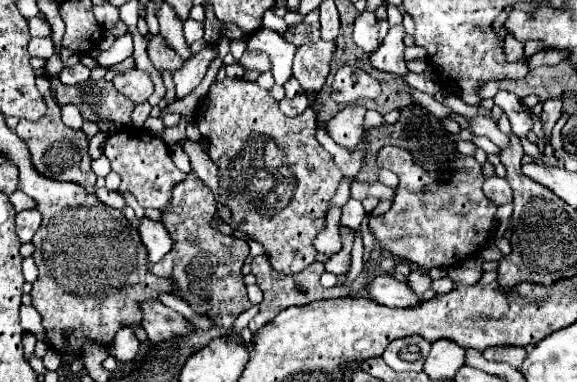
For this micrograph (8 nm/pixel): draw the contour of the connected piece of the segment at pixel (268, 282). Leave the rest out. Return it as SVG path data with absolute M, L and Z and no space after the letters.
M366 213L360 226L364 246L363 264L365 264L365 266L363 266L363 272L355 278L355 282L349 284L349 286L323 288L323 286L319 284L319 276L325 272L325 268L323 268L321 262L309 264L309 266L303 270L303 274L279 274L279 272L271 272L269 262L261 264L261 270L269 270L269 272L253 272L255 278L257 278L257 286L263 290L263 302L259 304L259 314L249 322L249 330L255 334L263 324L271 322L281 310L285 310L285 308L289 308L289 306L305 306L305 304L311 304L311 302L315 302L315 300L327 300L327 298L347 298L347 296L355 296L355 294L359 294L361 290L365 290L365 288L369 286L369 282L371 282L367 262L376 244L376 240L369 230L369 218L370 213Z

